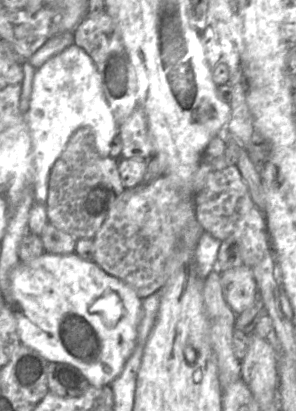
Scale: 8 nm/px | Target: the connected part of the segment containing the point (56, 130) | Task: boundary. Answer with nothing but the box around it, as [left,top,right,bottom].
[24,44,116,203]

